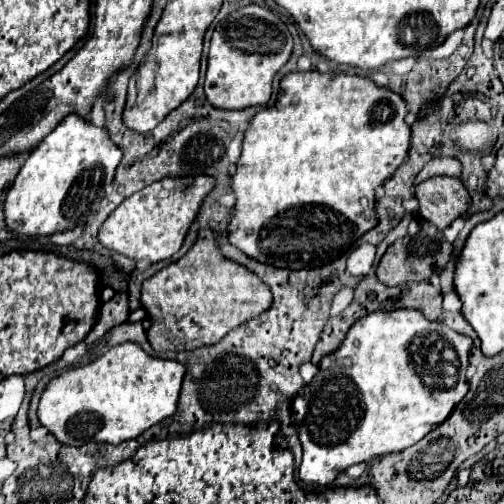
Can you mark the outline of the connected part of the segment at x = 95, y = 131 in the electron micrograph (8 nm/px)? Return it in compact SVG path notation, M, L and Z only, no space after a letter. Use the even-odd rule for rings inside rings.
M69 114L65 116L57 128L45 136L37 148L29 154L29 158L23 162L13 186L7 192L7 200L5 200L5 222L7 222L7 230L13 236L47 236L53 232L63 232L69 228L75 228L79 224L83 224L89 216L95 216L101 200L107 194L107 188L113 182L115 176L115 168L119 166L123 158L123 152L117 144L113 144L113 140L109 140L109 132L105 132L105 128L99 128L95 124L91 124L85 118L79 118L77 114Z

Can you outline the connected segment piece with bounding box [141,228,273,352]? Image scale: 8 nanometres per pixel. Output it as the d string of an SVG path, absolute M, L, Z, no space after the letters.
M199 230L193 248L177 262L165 266L143 282L141 302L147 310L151 326L147 338L155 352L183 352L215 344L227 332L267 312L273 304L269 286L247 272L245 266L221 254L213 230Z

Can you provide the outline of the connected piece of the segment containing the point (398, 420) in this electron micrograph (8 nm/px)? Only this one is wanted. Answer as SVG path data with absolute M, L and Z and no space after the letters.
M417 310L371 312L357 320L347 332L341 348L325 356L311 384L293 400L293 424L303 444L303 462L299 478L305 484L329 486L341 472L359 462L381 458L391 452L403 452L427 436L437 424L449 418L469 390L465 370L471 340L447 328L443 322L429 322Z

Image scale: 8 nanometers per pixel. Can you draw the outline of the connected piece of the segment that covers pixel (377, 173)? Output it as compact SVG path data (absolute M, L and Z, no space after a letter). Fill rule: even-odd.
M317 70L309 72L291 72L281 80L281 94L277 98L277 104L273 108L261 110L253 116L249 122L249 130L243 138L243 154L237 162L237 170L233 174L233 192L237 196L237 204L233 208L233 216L229 222L229 242L237 246L247 256L253 256L259 262L277 266L277 268L289 268L289 270L301 270L301 268L319 268L325 266L345 252L349 252L365 232L375 228L379 224L377 212L375 212L375 190L385 184L387 178L405 162L405 156L409 152L409 138L411 138L411 126L405 122L407 116L407 102L403 96L391 92L389 88L377 86L373 80L363 76L349 76L349 74L323 74Z

